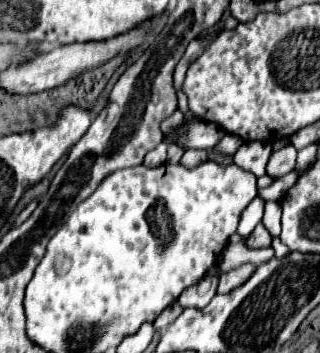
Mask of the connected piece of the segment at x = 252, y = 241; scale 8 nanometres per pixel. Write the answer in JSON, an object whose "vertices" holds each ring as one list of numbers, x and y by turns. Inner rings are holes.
{"vertices":[[259,223,259,225,253,229,253,233,251,233,249,237,245,237,245,245,247,245,249,249,269,247,269,245,271,245,271,235,269,235,269,231,265,229,263,223]]}

